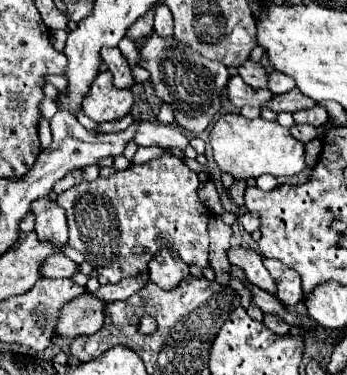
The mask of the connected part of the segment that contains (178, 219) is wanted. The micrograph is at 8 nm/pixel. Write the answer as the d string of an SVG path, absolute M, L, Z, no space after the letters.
M163 154L145 164L131 164L107 178L81 182L57 196L69 222L69 246L91 260L95 272L117 284L121 278L139 276L151 256L161 248L179 250L185 264L209 266L207 222L211 212L197 196L199 178L173 154Z

